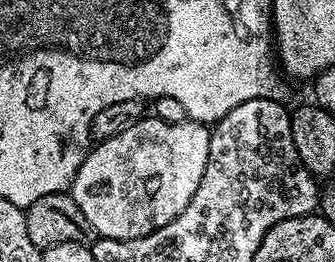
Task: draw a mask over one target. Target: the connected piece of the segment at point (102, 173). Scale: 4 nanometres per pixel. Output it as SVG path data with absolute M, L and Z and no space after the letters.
M141 120L107 137L98 148L97 145L90 147L89 155L73 179L71 195L98 237L106 240L138 240L170 224L189 205L195 190L199 190L199 182L207 166L211 132L204 124L184 123Z

